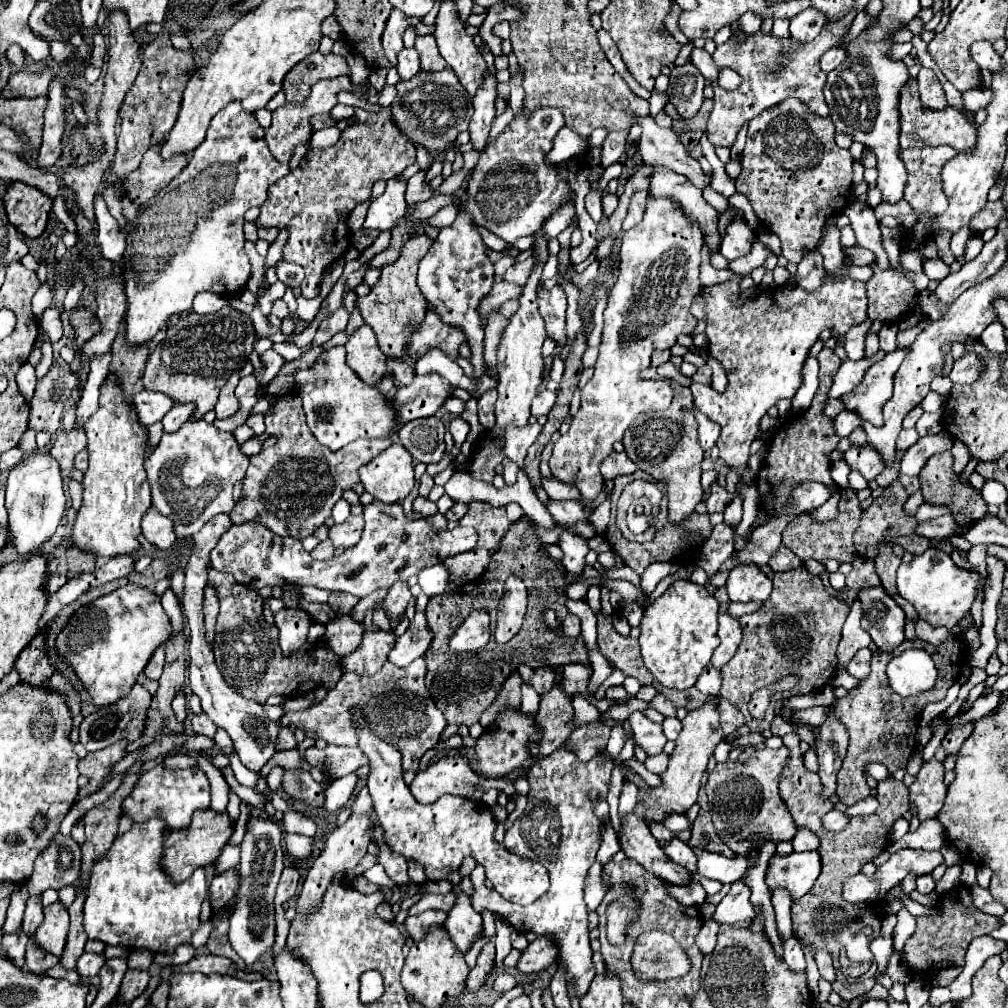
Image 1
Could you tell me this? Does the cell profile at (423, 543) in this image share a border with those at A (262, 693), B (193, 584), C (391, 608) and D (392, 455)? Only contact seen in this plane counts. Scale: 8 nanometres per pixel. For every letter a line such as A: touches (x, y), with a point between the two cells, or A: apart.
A: touches (230, 575)
B: touches (218, 540)
C: touches (395, 582)
D: touches (387, 502)

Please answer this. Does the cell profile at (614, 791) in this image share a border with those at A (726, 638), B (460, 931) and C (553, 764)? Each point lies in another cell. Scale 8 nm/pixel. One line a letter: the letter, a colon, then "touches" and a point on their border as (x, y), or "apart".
A: apart
B: apart
C: touches (609, 780)

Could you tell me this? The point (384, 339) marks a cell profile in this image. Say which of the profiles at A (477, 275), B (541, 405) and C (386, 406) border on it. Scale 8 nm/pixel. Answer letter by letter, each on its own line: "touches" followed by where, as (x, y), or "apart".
A: touches (416, 277)
B: apart
C: apart

